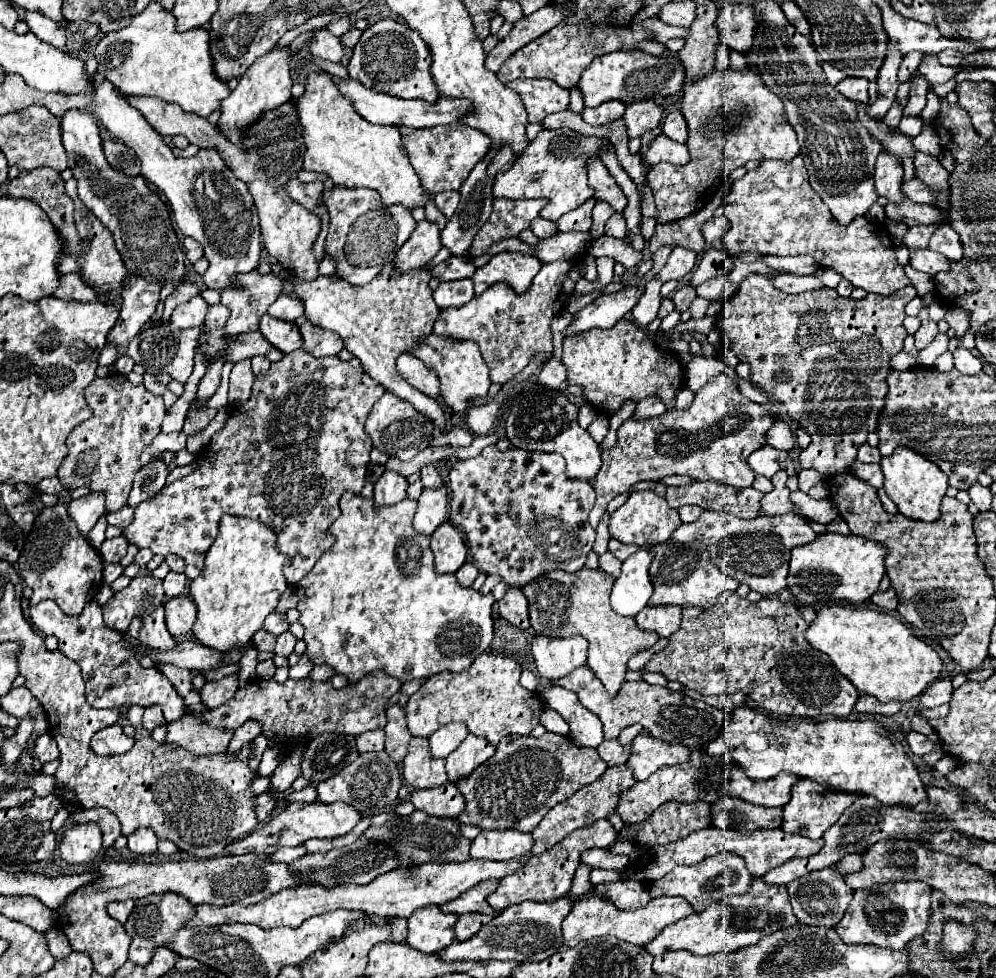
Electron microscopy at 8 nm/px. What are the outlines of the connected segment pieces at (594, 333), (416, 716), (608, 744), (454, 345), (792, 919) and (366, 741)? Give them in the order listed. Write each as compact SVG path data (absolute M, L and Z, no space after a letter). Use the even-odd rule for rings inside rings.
M628 320L616 322L612 328L594 328L594 330L586 330L586 334L578 334L574 338L564 338L564 354L562 354L562 364L568 370L568 378L566 382L572 386L582 386L582 394L584 398L604 416L612 416L614 412L618 412L622 408L624 402L632 400L632 402L640 402L648 396L658 396L668 410L674 410L676 406L676 392L684 386L684 366L680 362L680 356L672 350L660 348L658 344L648 340L648 334L634 326Z
M480 654L470 670L462 674L440 672L430 676L416 694L408 698L406 716L408 716L408 730L412 736L428 738L440 726L450 722L464 722L468 732L474 736L486 738L492 746L506 736L530 736L534 726L540 722L540 714L544 712L546 704L538 692L530 692L520 686L520 664L502 654Z
M604 740L598 746L598 754L608 766L620 766L620 764L626 764L630 756L630 746L620 746L620 742L616 740Z
M430 334L424 344L414 352L416 358L420 358L430 370L436 372L438 380L440 380L440 394L444 398L444 402L452 408L454 414L464 416L470 406L476 400L486 400L488 398L488 366L480 356L478 344L470 342L470 340L450 340L450 338L440 338Z
M756 878L750 890L742 896L730 896L722 902L710 904L700 914L690 914L676 924L666 926L646 950L652 956L660 956L666 950L688 950L698 956L718 954L718 952L736 952L740 948L756 944L760 938L778 932L780 928L788 928L798 924L798 918L792 912L790 896L784 886L766 886L762 878Z
M370 730L356 738L356 748L360 752L378 752L384 750L384 730Z

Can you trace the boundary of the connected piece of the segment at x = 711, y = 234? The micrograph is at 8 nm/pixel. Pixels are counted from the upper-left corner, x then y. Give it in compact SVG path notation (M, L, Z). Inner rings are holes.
M720 216L720 218L710 218L710 220L706 220L704 222L704 226L702 226L702 236L704 236L704 240L706 240L706 244L716 244L722 236L724 236L724 232L730 228L730 222L728 222L728 218L726 216Z

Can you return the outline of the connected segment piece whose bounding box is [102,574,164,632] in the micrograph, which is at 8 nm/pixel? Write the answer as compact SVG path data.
M144 574L130 580L130 584L116 592L108 604L102 606L104 624L112 630L126 632L132 618L148 614L154 606L164 602L162 580Z

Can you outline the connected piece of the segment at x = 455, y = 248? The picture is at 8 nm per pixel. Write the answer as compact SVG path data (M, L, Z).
M488 152L488 154L484 156L484 160L480 160L480 162L472 168L470 176L466 178L466 182L464 182L462 188L460 188L460 204L458 204L458 210L454 212L454 216L448 220L446 228L444 228L442 234L440 234L442 246L448 248L452 256L466 256L466 250L470 248L470 242L472 242L476 230L480 230L480 226L486 222L486 218L488 218L490 212L492 212L492 198L494 198L494 196L492 196L492 182L486 178L486 166L490 164L490 158L492 158L492 156L494 156L494 154Z

